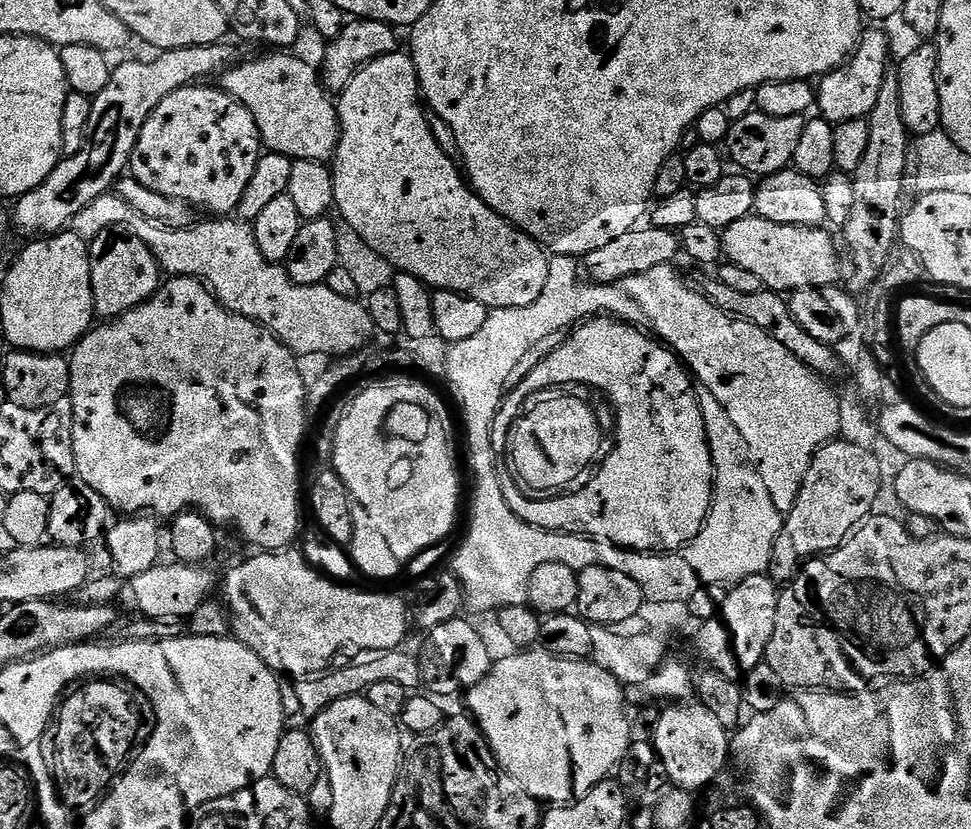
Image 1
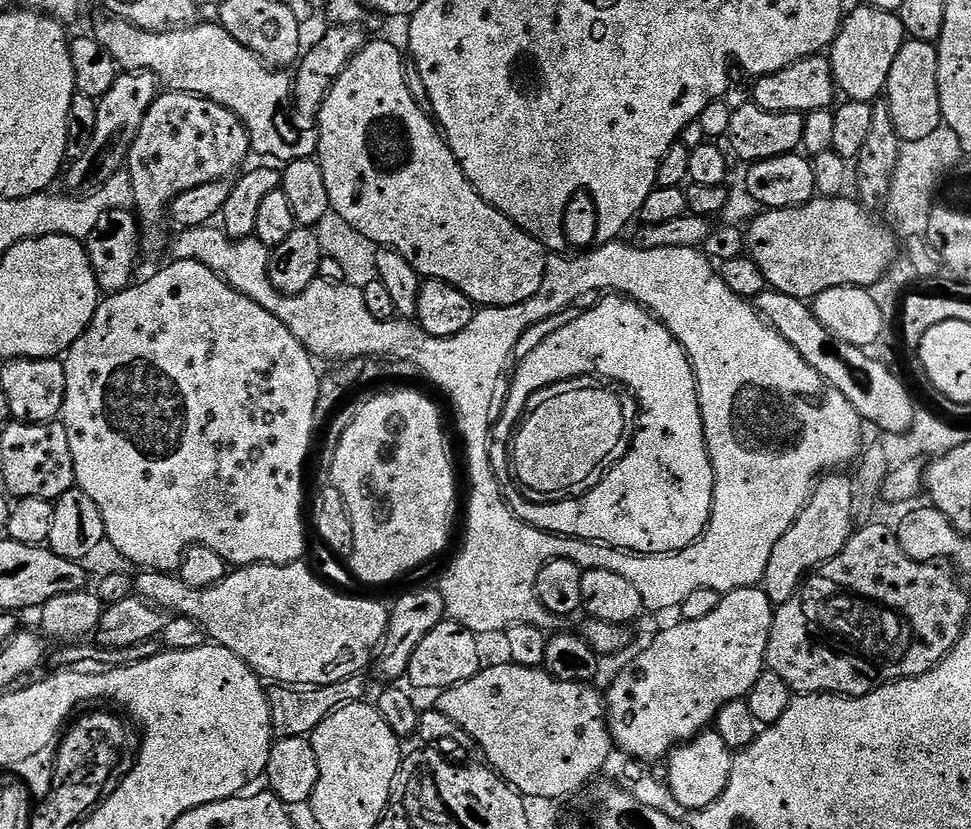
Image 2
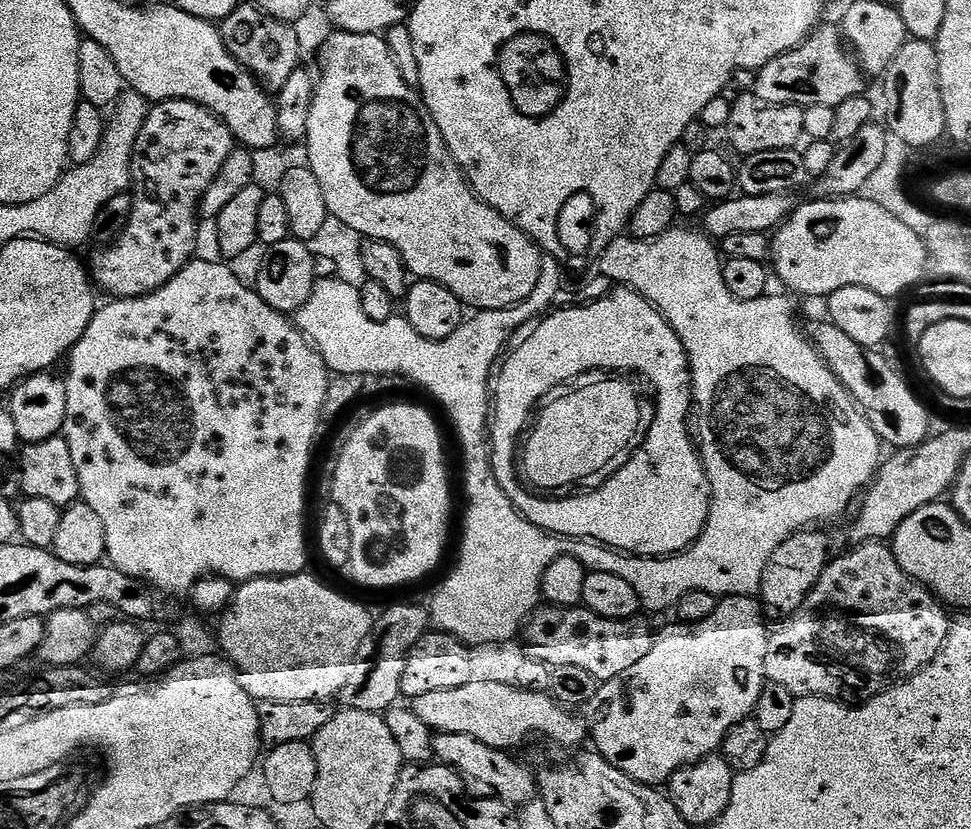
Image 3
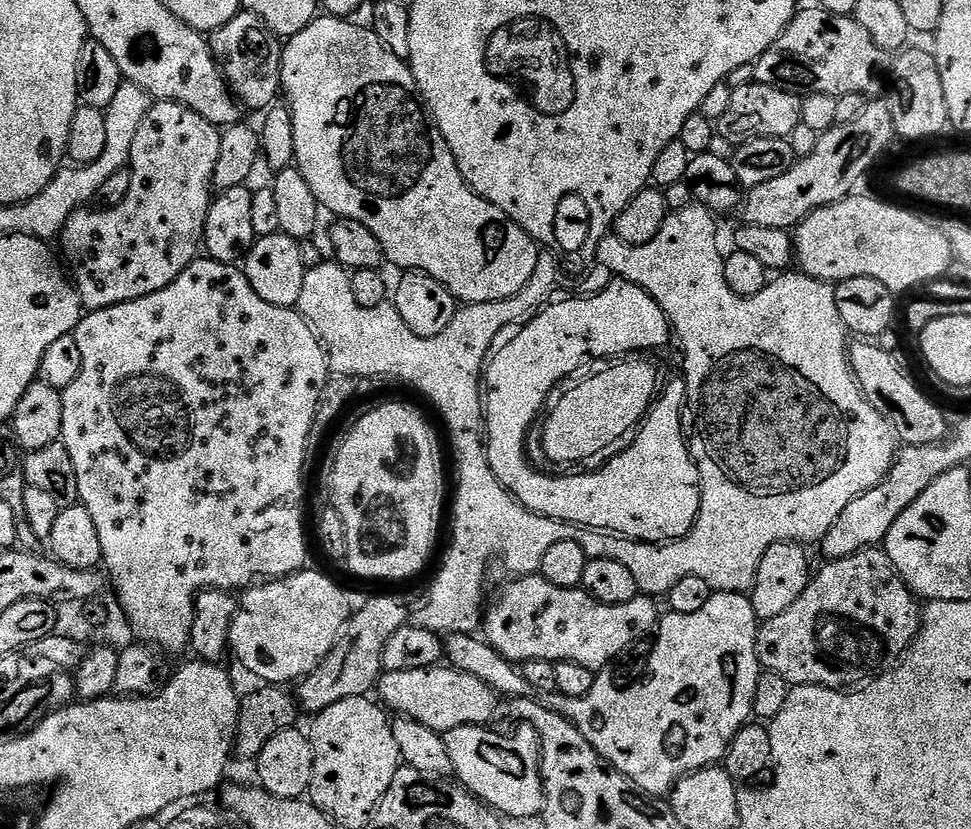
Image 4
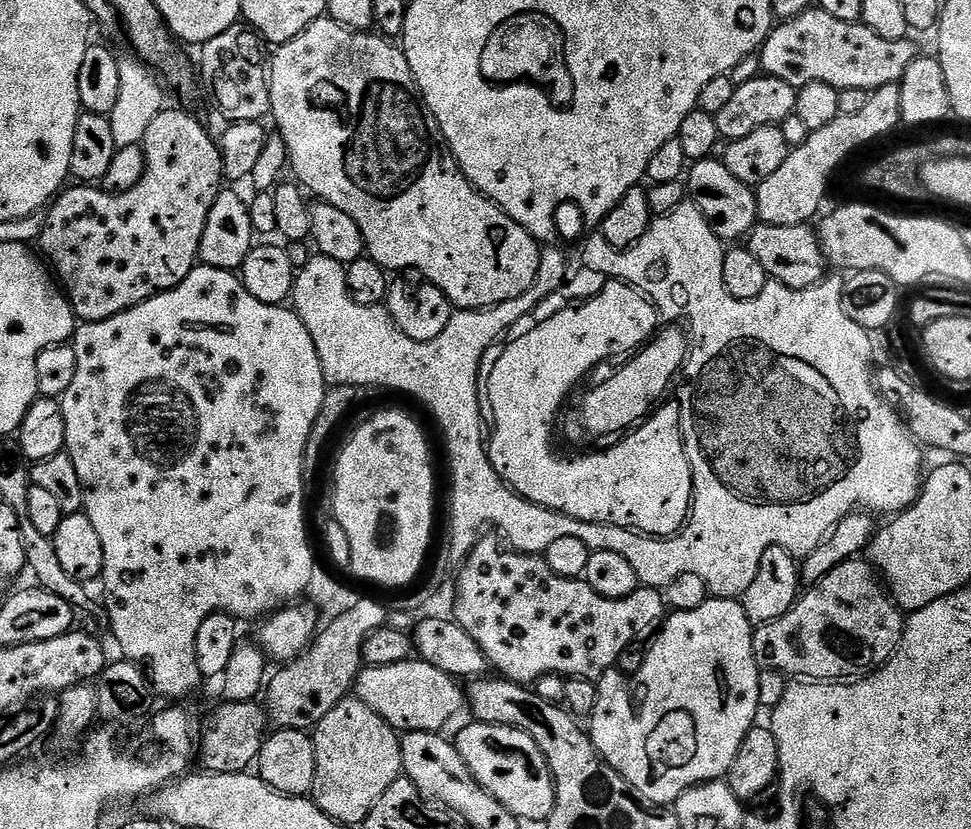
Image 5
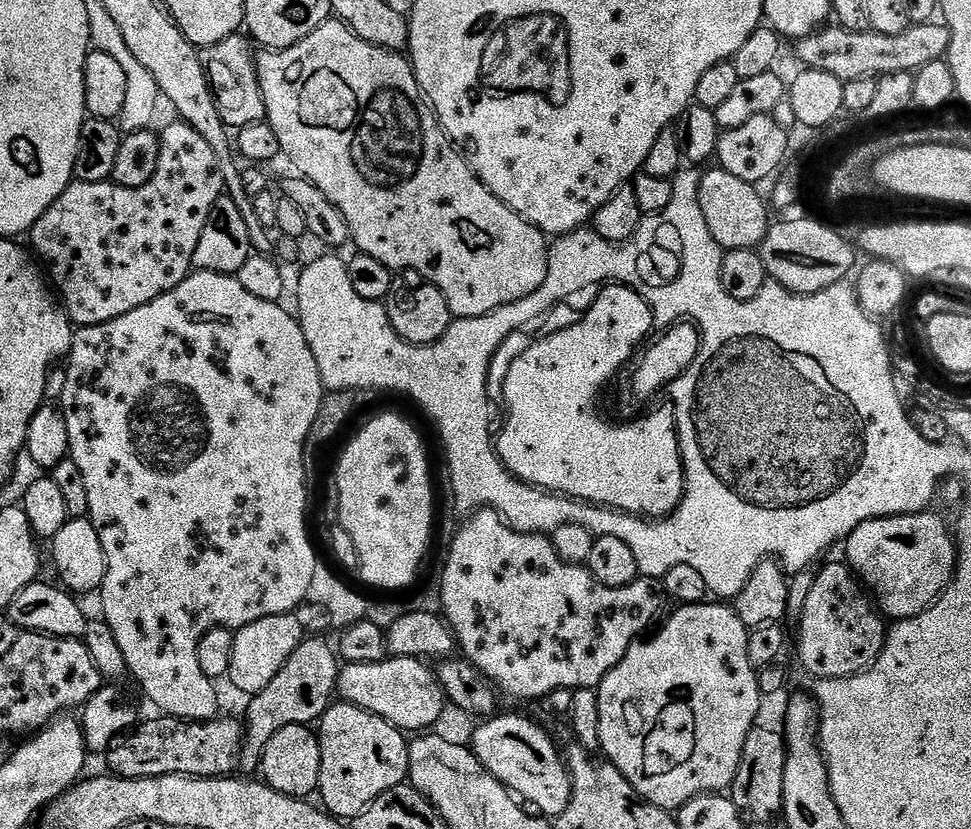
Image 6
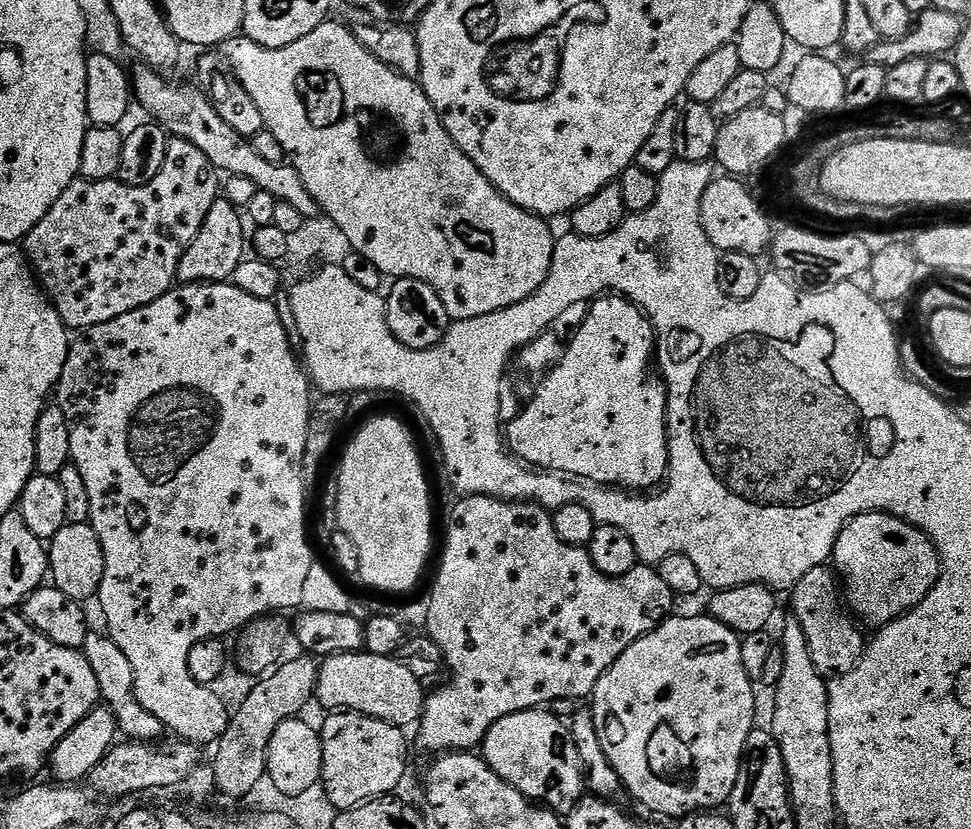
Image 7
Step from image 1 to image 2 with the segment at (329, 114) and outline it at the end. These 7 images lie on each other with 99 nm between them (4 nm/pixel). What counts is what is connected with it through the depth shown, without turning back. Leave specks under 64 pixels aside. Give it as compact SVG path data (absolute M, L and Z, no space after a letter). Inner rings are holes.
M107 18L94 31L95 40L116 59L121 69L129 72L153 72L157 81L165 89L173 92L189 92L195 96L204 96L207 100L218 102L235 113L240 121L248 127L248 139L253 153L260 156L273 156L276 160L307 160L315 157L318 152L318 136L312 130L299 130L294 119L294 80L287 71L277 70L269 66L251 52L242 42L238 42L219 23L200 24L191 26L176 26L162 32L148 32L131 24L129 20Z

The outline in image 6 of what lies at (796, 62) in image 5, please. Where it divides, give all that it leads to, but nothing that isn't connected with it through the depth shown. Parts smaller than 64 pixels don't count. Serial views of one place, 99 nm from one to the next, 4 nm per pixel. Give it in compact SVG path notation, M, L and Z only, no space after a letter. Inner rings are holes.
M943 22L912 23L902 34L878 34L874 31L855 32L839 26L825 26L819 32L795 41L796 56L804 68L826 70L839 80L853 80L867 76L882 77L886 74L915 73L930 62L945 59L950 46L948 25Z

